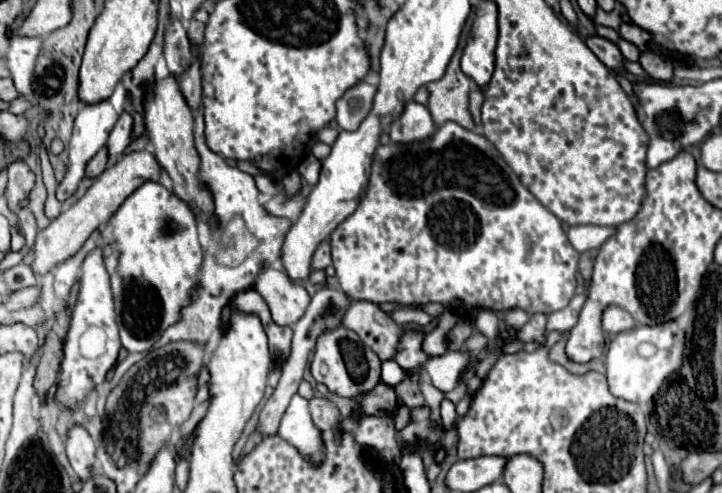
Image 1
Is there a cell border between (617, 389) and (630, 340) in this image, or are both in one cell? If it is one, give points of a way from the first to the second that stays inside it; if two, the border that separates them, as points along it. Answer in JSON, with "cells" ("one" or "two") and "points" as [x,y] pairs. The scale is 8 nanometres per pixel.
{"cells":"one","points":[[624,365]]}

